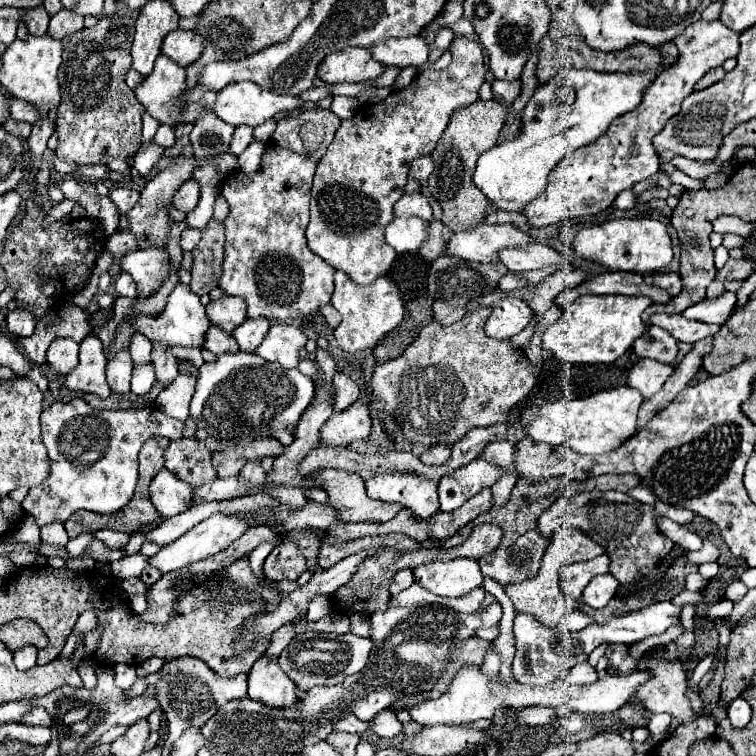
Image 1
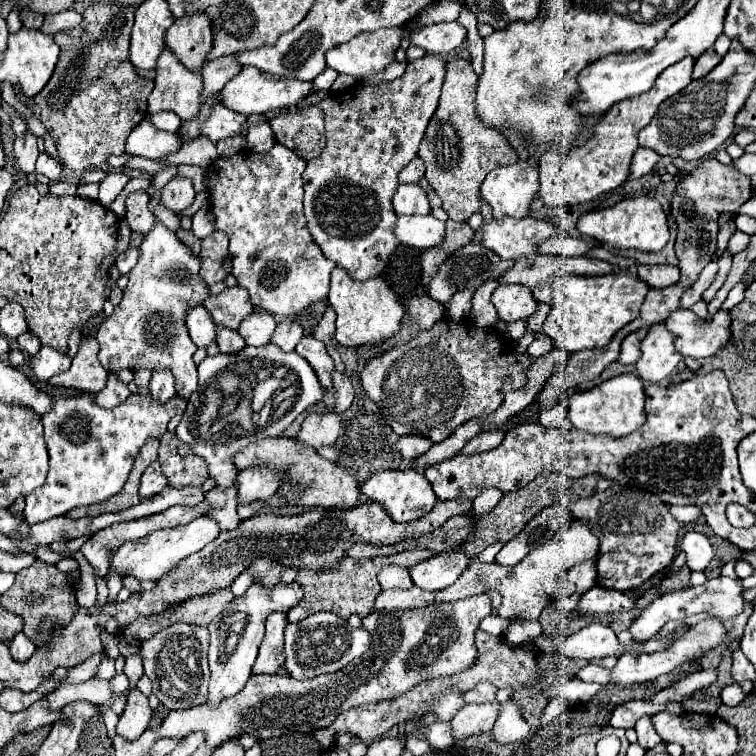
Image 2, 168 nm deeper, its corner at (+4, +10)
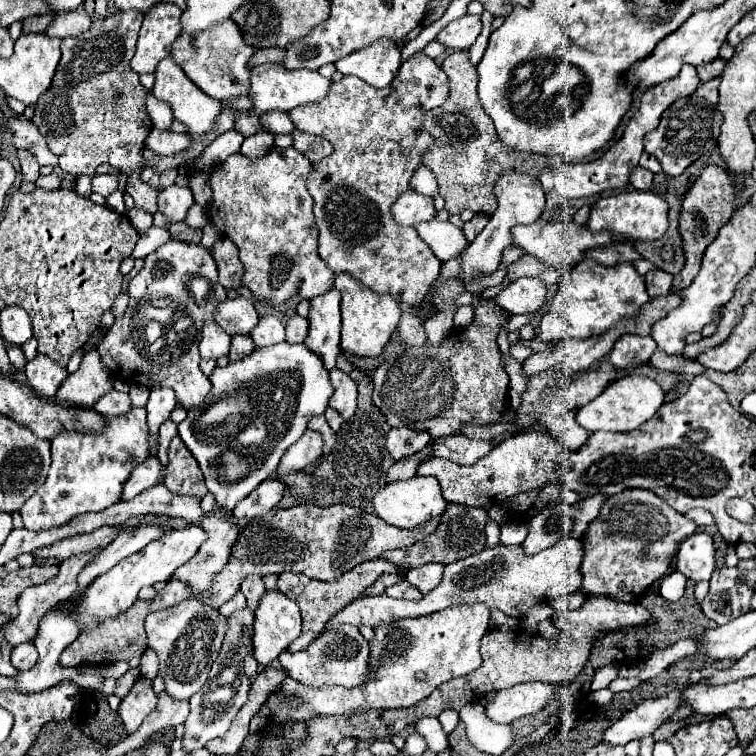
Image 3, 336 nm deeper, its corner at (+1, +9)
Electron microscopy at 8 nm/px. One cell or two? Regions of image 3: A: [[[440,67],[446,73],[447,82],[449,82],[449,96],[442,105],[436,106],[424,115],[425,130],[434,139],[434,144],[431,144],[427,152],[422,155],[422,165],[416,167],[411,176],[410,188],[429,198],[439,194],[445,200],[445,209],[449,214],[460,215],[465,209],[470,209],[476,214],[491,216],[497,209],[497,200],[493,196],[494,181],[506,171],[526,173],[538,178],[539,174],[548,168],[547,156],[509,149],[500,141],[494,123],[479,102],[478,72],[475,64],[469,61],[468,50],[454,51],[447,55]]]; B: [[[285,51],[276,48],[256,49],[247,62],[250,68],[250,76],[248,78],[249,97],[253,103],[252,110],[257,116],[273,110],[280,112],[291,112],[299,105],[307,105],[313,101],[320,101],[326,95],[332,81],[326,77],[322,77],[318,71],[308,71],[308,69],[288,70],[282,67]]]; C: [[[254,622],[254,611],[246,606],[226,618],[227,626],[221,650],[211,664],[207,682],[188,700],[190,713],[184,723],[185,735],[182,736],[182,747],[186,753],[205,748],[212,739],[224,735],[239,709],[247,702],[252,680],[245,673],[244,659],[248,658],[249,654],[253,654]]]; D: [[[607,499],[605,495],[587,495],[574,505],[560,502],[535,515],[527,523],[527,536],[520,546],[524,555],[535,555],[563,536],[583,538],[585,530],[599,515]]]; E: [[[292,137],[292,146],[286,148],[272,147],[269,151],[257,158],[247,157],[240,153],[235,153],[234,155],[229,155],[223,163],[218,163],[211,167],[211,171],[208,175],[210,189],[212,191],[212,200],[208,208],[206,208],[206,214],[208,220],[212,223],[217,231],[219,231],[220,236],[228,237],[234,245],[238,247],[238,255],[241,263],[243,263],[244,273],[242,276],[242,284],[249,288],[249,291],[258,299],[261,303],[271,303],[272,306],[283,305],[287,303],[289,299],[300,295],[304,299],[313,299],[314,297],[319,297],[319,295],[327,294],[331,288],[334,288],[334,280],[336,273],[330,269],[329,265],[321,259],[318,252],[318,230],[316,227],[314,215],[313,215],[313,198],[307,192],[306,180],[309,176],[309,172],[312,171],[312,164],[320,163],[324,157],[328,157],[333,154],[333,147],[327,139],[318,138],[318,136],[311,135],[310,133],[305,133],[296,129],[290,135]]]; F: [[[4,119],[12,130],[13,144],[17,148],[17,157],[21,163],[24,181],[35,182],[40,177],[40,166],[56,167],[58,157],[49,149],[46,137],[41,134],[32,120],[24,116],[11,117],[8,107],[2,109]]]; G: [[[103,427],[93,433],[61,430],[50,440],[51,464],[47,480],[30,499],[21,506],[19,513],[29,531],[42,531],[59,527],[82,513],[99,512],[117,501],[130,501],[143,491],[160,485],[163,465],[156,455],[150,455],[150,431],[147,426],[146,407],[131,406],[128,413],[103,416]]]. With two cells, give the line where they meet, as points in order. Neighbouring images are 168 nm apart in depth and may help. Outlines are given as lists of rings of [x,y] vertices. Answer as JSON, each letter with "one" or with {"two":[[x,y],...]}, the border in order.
{"A":{"two":[[422,163],[434,176],[438,193]]},"B":{"two":[[279,64],[276,62],[263,63],[250,68]]},"C":"one","D":"one","E":{"two":[[291,146],[296,148],[311,164]]},"F":{"two":[[18,150],[20,148],[27,150],[40,165]]},"G":{"two":[[150,455],[130,473],[127,481],[122,486],[120,492],[121,499]]}}

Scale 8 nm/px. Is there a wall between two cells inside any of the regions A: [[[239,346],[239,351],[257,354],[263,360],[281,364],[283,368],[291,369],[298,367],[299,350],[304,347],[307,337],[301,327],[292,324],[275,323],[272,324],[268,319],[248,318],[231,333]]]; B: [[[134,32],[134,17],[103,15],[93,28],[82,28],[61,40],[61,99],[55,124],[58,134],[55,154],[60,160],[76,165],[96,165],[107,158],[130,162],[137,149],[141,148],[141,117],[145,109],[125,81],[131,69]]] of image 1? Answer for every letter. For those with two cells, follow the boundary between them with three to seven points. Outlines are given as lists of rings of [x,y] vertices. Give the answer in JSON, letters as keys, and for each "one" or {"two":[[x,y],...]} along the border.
{"A":{"two":[[271,325],[262,339],[253,352]]},"B":"one"}

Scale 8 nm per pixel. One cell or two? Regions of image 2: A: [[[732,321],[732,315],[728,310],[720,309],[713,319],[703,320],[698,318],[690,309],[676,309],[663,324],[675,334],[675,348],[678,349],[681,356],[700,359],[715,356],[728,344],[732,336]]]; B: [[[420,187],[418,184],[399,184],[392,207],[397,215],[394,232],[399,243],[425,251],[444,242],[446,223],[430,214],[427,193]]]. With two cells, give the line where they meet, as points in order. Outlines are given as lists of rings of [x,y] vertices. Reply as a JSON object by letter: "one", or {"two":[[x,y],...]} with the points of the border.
{"A":"one","B":{"two":[[429,214],[413,214],[397,215]]}}

